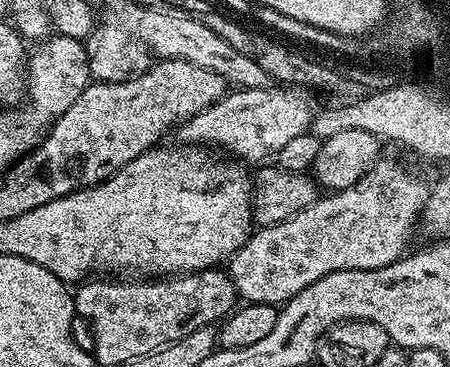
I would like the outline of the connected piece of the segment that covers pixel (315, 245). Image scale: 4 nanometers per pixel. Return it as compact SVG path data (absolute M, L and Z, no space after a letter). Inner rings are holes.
M377 161L362 176L362 180L358 180L358 184L325 193L317 197L314 204L302 208L302 212L282 224L262 226L249 234L226 266L231 289L235 293L237 290L245 303L261 302L276 306L289 302L294 295L302 292L302 288L314 284L314 280L322 280L322 276L335 270L377 270L398 262L409 249L407 246L412 238L412 229L421 221L425 197L425 187L420 187L414 175L407 174L396 162Z

